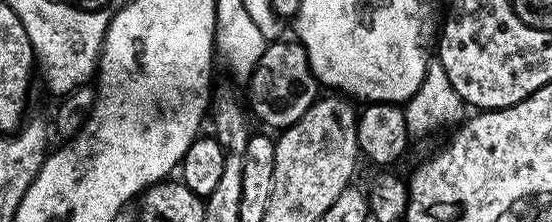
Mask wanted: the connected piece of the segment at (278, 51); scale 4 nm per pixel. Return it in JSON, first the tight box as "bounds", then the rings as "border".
{"bounds":[248,39,318,131],"border":[[[279,39],[269,42],[248,80],[251,112],[266,125],[283,131],[291,127],[307,112],[318,97],[318,82],[311,73],[307,51],[297,40]]]}

